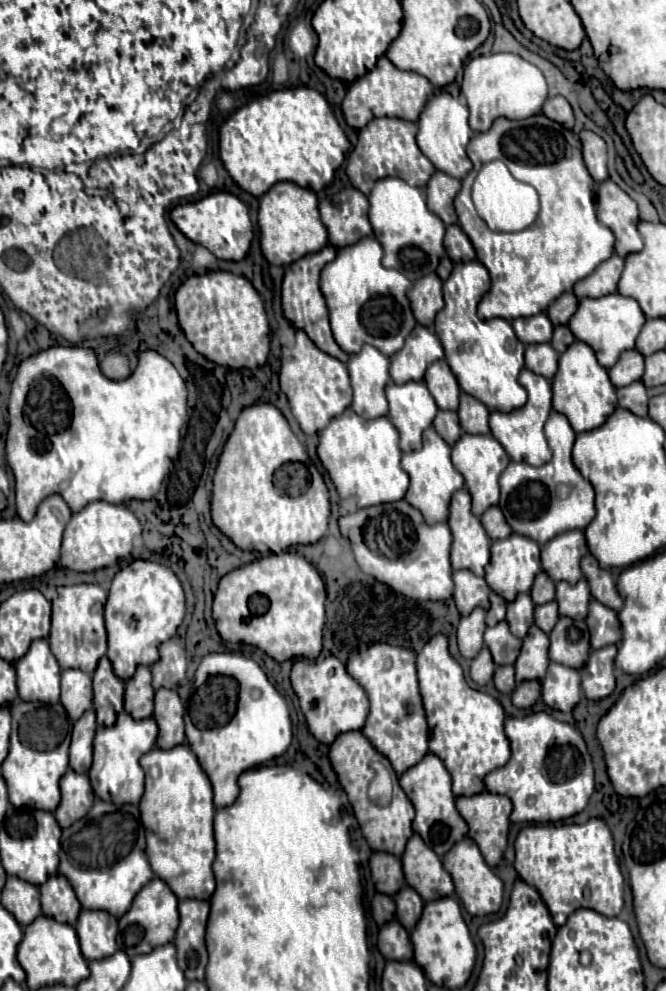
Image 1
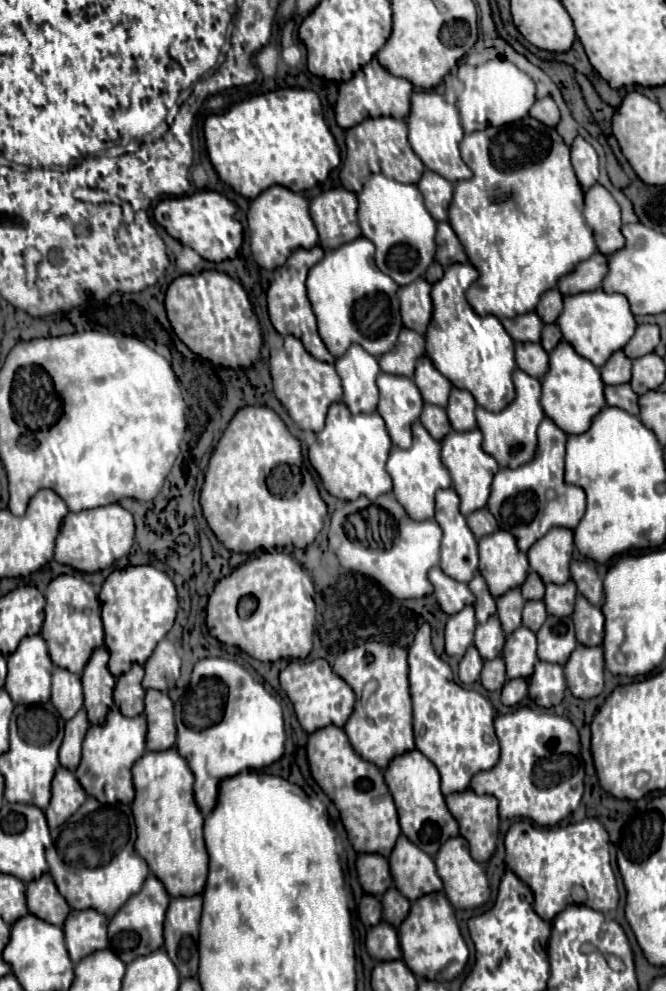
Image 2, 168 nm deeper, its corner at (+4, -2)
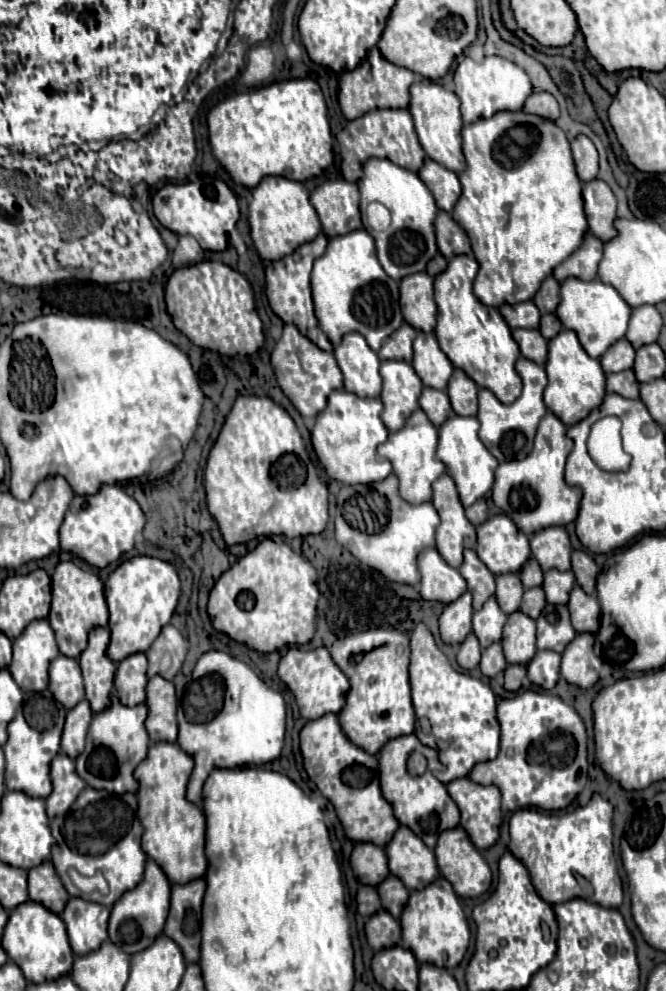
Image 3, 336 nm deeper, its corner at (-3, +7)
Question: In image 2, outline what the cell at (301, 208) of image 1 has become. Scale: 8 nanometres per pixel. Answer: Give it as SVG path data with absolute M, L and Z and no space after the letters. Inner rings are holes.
M271 186L263 190L255 200L251 200L247 222L251 230L251 252L255 262L265 270L275 270L287 262L291 252L305 248L311 250L317 246L319 236L309 214L309 202L303 194L295 194L283 186Z

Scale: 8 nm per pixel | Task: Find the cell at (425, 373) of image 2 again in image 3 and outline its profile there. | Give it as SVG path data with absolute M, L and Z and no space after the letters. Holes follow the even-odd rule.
M420 331L414 339L412 367L426 387L434 387L440 391L446 389L448 379L454 371L446 353L438 347L436 335L424 331Z

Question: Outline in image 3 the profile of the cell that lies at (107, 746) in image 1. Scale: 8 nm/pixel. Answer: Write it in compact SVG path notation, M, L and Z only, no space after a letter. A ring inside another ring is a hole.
M112 699L106 711L94 715L90 723L90 735L86 735L86 749L76 759L76 771L88 787L94 787L98 791L114 791L116 795L122 795L122 791L138 791L138 781L132 773L136 765L146 759L148 751L150 739L144 729L146 715L148 709L144 703L136 707L126 707L118 699Z

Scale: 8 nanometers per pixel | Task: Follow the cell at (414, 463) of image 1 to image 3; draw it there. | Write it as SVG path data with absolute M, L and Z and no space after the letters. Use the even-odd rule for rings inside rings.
M422 409L414 411L410 419L406 419L404 427L396 433L390 433L386 443L378 447L378 453L392 463L392 469L400 481L398 491L402 499L408 503L426 503L432 499L432 483L446 471L444 463L436 459L436 443L438 443L438 429L428 421Z

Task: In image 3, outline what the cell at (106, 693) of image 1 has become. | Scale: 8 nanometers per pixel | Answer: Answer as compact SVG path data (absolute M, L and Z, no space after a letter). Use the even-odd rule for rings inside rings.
M94 627L88 635L88 647L78 657L86 699L94 713L104 711L110 705L110 691L114 683L116 663L106 657L110 643L110 631L106 627Z

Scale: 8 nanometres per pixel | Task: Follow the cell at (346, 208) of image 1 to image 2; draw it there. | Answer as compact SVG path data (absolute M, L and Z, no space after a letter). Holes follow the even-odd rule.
M333 188L311 200L311 218L323 250L339 248L361 236L357 222L357 196L345 188Z

